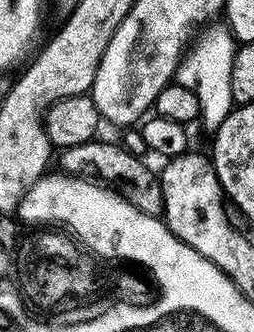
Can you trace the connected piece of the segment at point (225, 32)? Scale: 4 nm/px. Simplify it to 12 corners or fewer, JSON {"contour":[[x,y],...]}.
{"contour":[[210,28],[184,55],[177,83],[197,94],[214,134],[236,107],[237,41]]}

